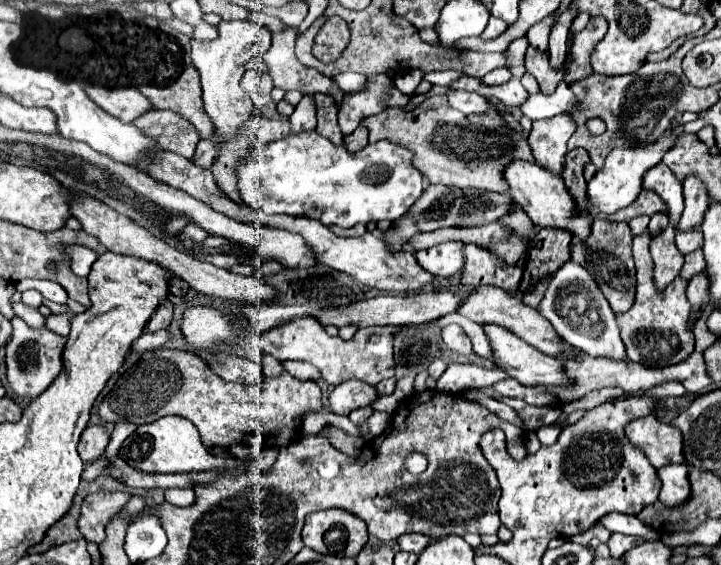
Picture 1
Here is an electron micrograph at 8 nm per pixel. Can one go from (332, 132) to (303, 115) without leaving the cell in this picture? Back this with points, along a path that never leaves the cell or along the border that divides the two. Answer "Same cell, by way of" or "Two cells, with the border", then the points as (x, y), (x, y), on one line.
Two cells, with the border (313, 95), (313, 101), (317, 116), (317, 126), (315, 131)

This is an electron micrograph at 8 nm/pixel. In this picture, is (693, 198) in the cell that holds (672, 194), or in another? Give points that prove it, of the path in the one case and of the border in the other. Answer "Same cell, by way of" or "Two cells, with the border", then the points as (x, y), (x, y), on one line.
Two cells, with the border (675, 227), (678, 225), (679, 219), (681, 218), (682, 212), (685, 208), (683, 197), (683, 183)

